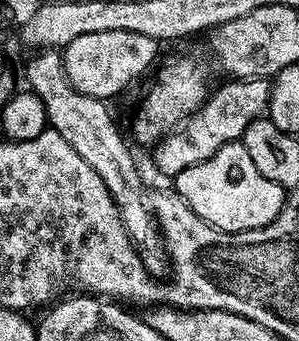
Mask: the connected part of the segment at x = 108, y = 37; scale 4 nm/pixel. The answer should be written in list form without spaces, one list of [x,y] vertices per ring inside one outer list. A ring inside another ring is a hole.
[[[92,31],[92,35],[80,35],[65,45],[63,61],[76,91],[111,99],[124,92],[153,63],[158,49],[159,42],[148,39],[148,35],[136,35],[136,31]]]

